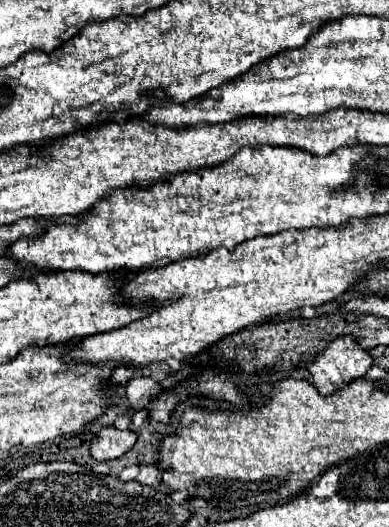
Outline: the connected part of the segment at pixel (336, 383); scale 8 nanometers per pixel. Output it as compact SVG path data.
M338 337L316 357L314 363L308 365L308 371L314 387L322 395L328 395L342 389L346 383L366 377L372 363L372 357L360 349L354 337Z

